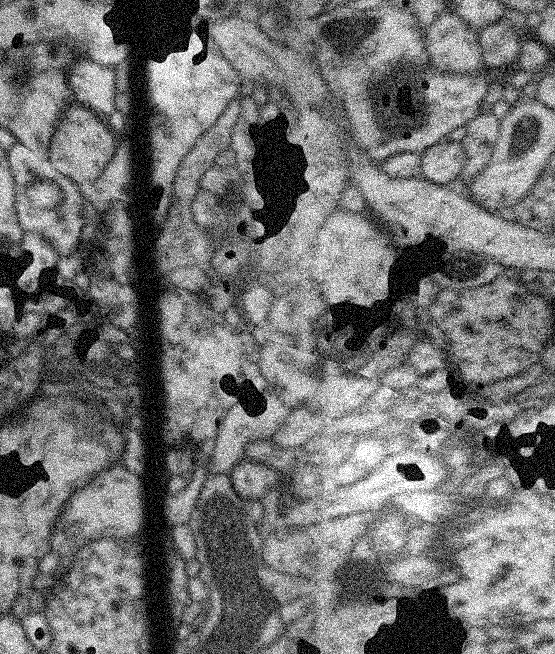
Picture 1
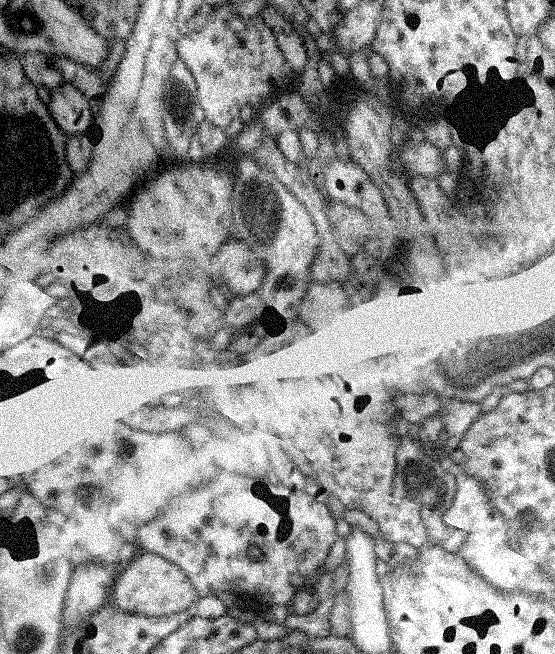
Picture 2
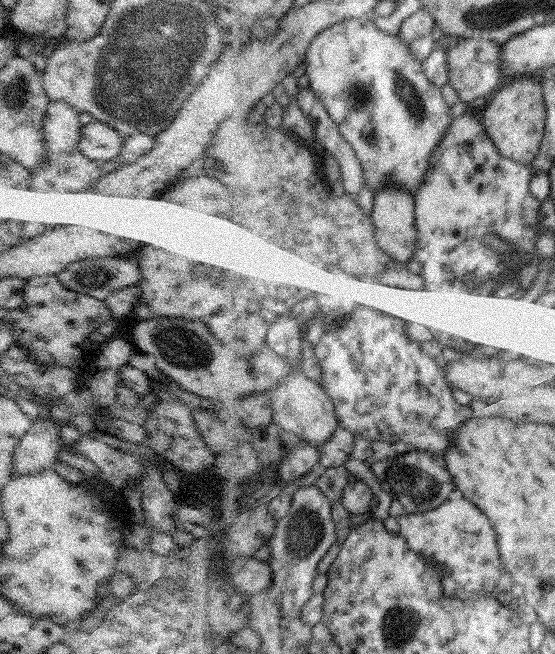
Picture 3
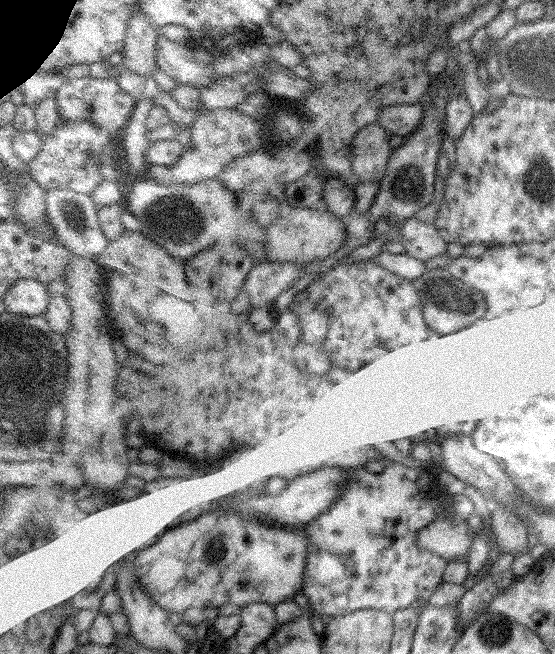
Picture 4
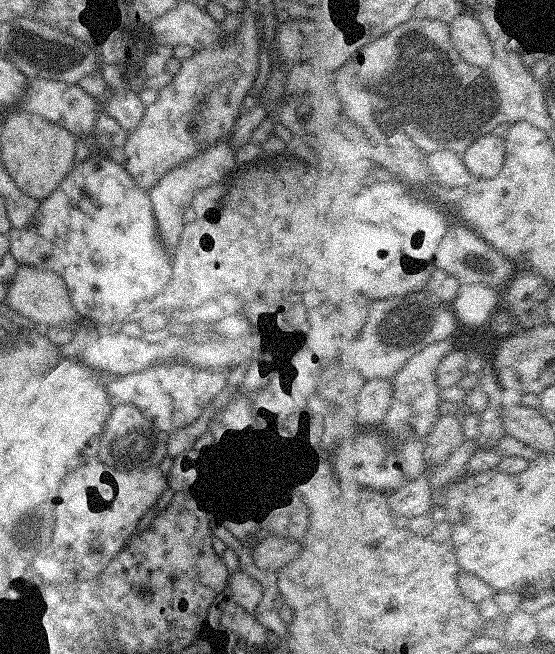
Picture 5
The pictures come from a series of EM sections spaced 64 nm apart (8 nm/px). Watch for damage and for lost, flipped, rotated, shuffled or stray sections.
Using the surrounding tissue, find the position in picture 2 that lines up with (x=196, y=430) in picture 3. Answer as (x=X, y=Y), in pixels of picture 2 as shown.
(x=340, y=199)

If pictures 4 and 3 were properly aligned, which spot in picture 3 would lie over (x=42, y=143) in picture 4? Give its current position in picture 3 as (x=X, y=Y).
(x=22, y=307)

